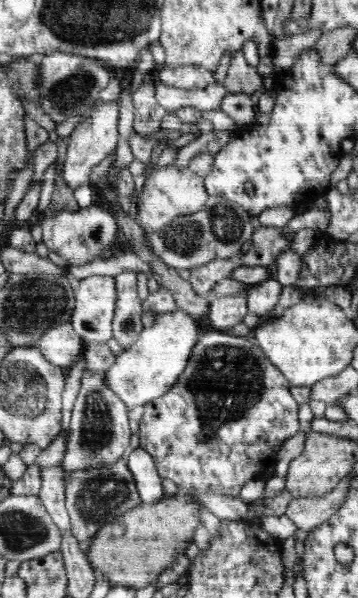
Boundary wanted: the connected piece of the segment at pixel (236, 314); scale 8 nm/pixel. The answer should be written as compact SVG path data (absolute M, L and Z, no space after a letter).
M244 289L233 297L221 297L216 295L211 298L210 312L206 318L205 329L222 331L224 328L231 330L239 322L243 322L244 316L248 314L248 303L246 296L249 291Z

